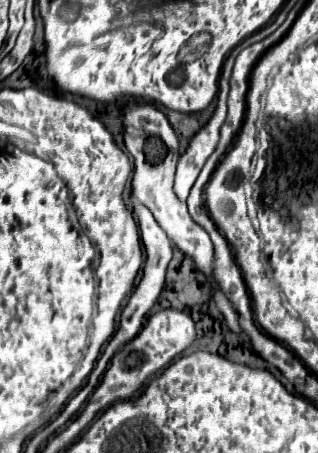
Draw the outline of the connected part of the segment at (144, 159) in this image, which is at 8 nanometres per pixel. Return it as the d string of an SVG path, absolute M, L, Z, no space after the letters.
M130 104L124 110L124 146L130 152L130 156L134 158L134 174L132 174L132 194L146 204L146 208L154 214L156 222L160 224L160 228L166 232L166 236L170 238L170 242L188 258L194 260L198 272L204 274L206 282L212 286L212 300L216 302L216 308L222 312L228 328L240 336L242 344L252 352L252 344L248 344L248 336L244 336L244 332L240 332L240 324L238 324L238 316L236 310L232 308L232 302L224 296L224 292L220 292L220 288L216 288L216 280L210 274L212 272L212 260L216 260L214 256L214 248L212 248L212 240L208 236L208 232L204 228L200 228L200 224L196 224L188 210L186 204L178 200L178 196L172 190L174 184L174 172L176 172L176 162L178 162L178 138L172 130L172 126L168 124L168 118L154 106L150 104Z

